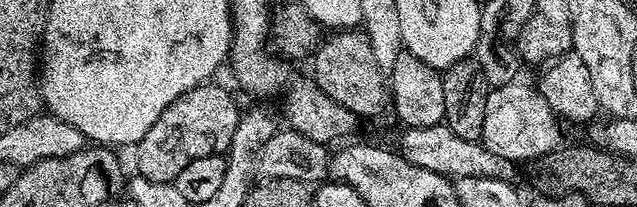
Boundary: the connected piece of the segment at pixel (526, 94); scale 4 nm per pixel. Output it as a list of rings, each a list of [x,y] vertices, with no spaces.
[[[517,79],[508,84],[493,86],[489,90],[485,106],[485,120],[482,122],[481,142],[485,148],[510,163],[528,160],[532,163],[549,153],[557,152],[563,146],[562,131],[558,124],[560,123],[556,114],[546,99],[543,99],[540,91],[535,86],[530,87]]]

